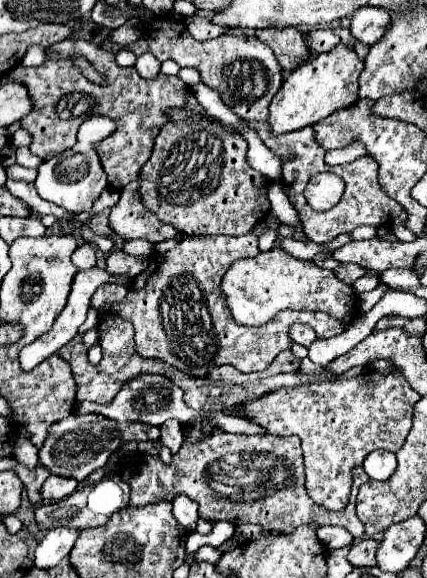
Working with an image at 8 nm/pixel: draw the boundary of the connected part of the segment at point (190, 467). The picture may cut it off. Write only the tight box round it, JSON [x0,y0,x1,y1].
[116,427,368,537]

